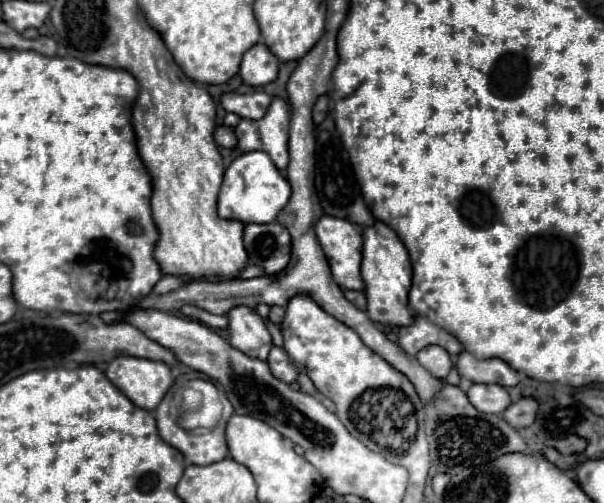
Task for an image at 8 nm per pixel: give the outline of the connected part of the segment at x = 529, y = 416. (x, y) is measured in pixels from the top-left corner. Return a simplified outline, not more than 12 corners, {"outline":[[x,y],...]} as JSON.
{"outline":[[532,397],[512,403],[504,411],[510,427],[534,423],[538,403]]}

